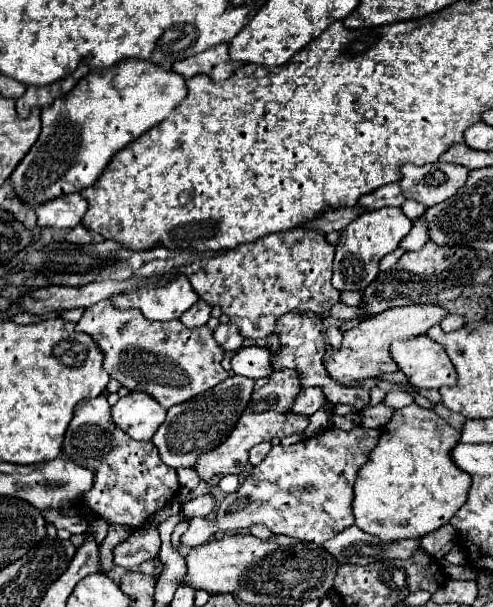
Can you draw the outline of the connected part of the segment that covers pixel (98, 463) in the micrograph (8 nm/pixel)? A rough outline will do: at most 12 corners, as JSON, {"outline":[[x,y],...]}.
{"outline":[[76,404],[62,452],[94,472],[78,506],[140,528],[180,488],[152,442]]}

